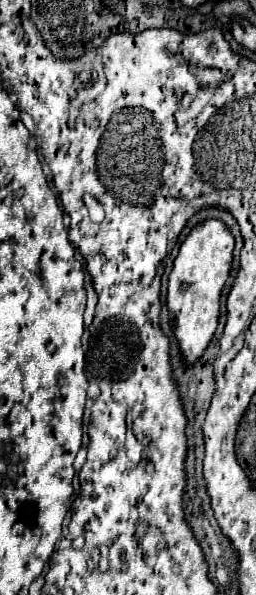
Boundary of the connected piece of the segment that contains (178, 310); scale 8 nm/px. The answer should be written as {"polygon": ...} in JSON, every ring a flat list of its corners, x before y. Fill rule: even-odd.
{"polygon":[[205,219,197,223,179,247,179,255,173,263,167,289,167,307,173,319,175,337,187,363,195,363,211,341,221,313,221,293,229,279,233,265,235,237,227,225,219,219]]}

